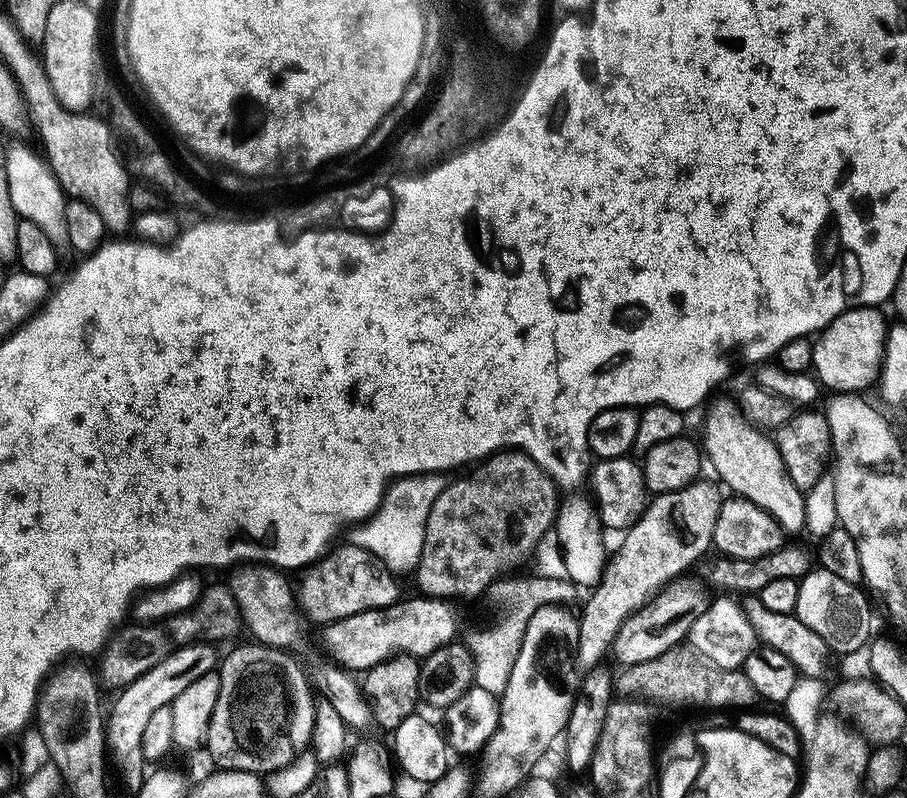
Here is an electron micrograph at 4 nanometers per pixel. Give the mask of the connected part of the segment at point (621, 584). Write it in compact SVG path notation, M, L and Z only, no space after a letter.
M696 480L673 492L653 495L647 501L644 513L623 533L620 549L607 557L604 573L596 585L600 592L624 592L624 604L642 607L661 588L680 578L676 576L682 575L692 563L695 565L708 554L722 495L714 482L713 485L702 481Z

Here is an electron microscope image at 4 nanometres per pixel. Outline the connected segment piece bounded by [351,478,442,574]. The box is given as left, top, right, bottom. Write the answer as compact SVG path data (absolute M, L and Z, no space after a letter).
M397 478L388 485L380 509L351 532L357 549L381 560L392 572L411 573L422 558L422 546L426 538L426 518L438 498L442 484L436 478Z

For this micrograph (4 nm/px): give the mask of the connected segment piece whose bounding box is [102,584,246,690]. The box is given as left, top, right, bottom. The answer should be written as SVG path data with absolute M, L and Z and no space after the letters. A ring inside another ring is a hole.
M216 584L213 588L205 587L200 593L200 602L195 608L181 613L167 621L168 636L173 640L173 644L168 641L168 636L164 632L155 632L155 627L140 626L140 629L128 640L128 653L122 649L113 647L103 653L104 676L112 680L113 689L125 688L130 682L134 682L146 670L153 668L162 658L166 658L168 653L173 651L174 645L183 646L194 644L201 640L204 642L217 642L216 640L232 640L241 631L245 631L244 615L231 587ZM113 651L113 652L112 652Z

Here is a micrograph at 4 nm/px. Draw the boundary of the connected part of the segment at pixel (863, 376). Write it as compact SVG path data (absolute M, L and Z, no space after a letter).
M876 306L862 308L848 308L842 314L835 316L826 327L821 328L812 345L812 367L816 380L833 393L850 392L863 393L863 388L868 388L877 381L880 375L880 365L884 363L884 342L887 335L887 325L881 309Z

